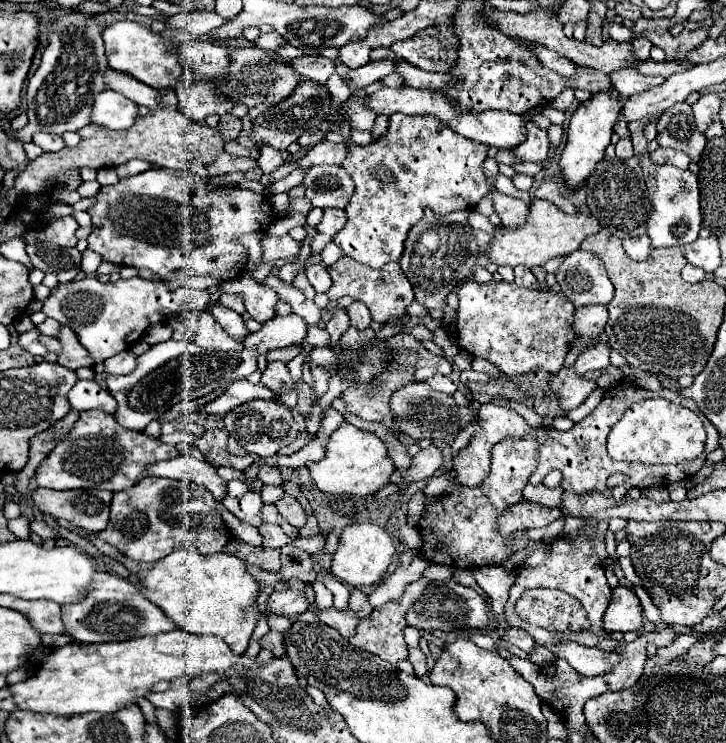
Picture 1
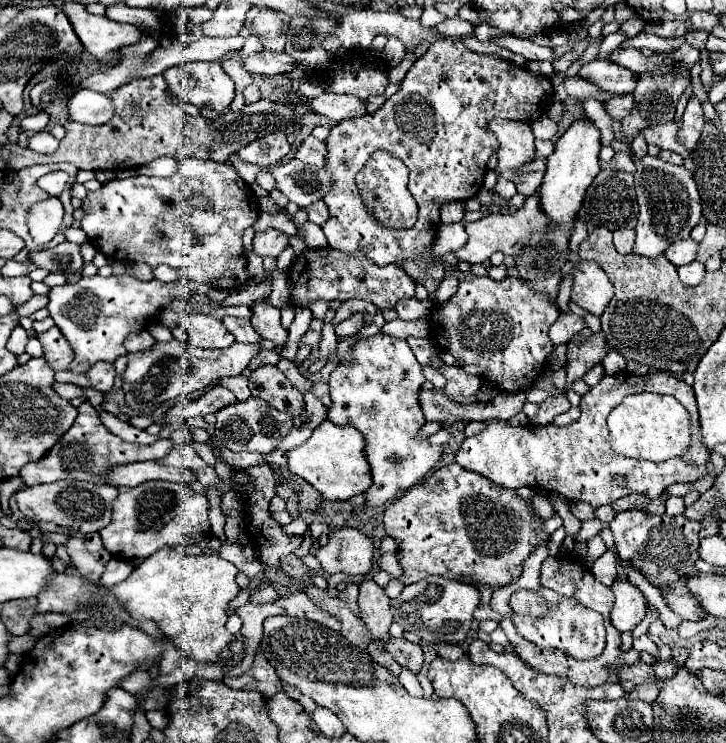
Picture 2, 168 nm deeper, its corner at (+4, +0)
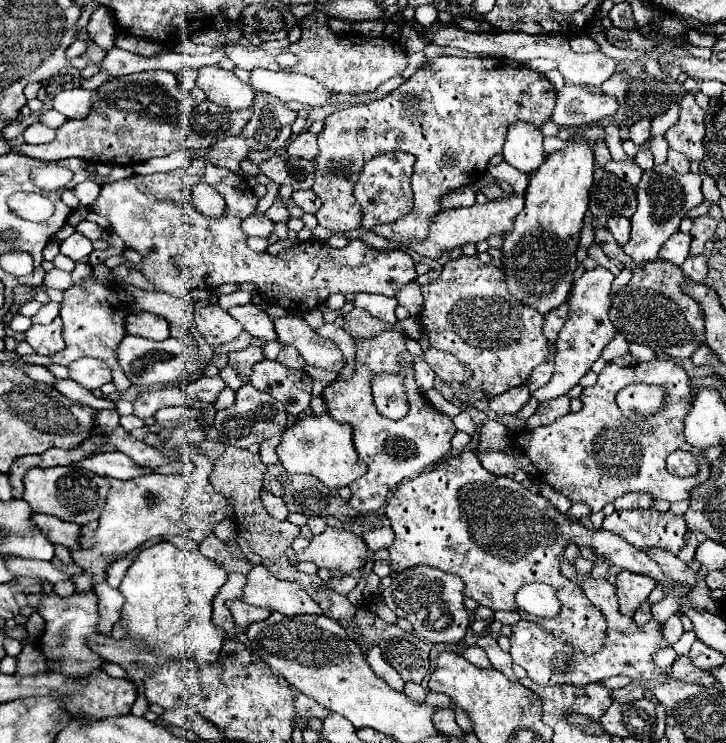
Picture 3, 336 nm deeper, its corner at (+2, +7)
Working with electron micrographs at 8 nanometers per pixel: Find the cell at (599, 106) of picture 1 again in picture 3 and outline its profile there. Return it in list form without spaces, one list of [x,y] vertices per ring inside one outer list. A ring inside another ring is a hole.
[[[568,139],[562,151],[546,157],[538,171],[530,175],[526,189],[526,205],[514,221],[512,235],[506,235],[504,269],[508,291],[524,305],[534,307],[540,313],[556,309],[566,301],[572,289],[572,273],[578,267],[576,247],[580,241],[580,229],[588,211],[588,191],[594,175],[592,143],[586,139]]]

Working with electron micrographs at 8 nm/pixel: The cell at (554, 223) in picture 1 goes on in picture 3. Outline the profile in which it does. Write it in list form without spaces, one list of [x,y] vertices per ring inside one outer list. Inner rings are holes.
[[[510,195],[504,199],[494,199],[486,205],[472,205],[472,207],[460,207],[460,209],[446,209],[440,211],[434,217],[434,223],[430,225],[430,235],[426,243],[416,243],[414,251],[420,255],[426,255],[430,259],[440,259],[444,251],[452,251],[456,247],[464,247],[468,243],[478,245],[480,241],[486,241],[492,235],[508,235],[514,229],[514,219],[524,207],[522,195]]]

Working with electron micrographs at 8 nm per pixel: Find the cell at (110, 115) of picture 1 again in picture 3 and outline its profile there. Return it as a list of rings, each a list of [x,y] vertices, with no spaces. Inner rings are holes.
[[[78,87],[78,89],[62,89],[54,95],[52,107],[64,113],[68,119],[86,119],[92,109],[94,91]]]

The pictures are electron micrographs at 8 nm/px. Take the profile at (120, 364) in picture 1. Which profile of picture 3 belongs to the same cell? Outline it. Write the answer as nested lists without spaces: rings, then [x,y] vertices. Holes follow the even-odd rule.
[[[84,357],[84,359],[78,359],[78,361],[70,363],[68,369],[70,369],[70,377],[74,381],[78,381],[82,387],[90,389],[90,391],[100,389],[104,383],[112,381],[110,367],[100,359]]]

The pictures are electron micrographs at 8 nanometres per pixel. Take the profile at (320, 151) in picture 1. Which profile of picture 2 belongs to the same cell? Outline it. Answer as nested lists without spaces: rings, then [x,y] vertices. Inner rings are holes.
[[[308,136],[302,146],[296,150],[294,154],[298,160],[306,162],[306,164],[314,164],[314,166],[324,166],[324,158],[326,158],[326,144],[320,142],[314,136]]]

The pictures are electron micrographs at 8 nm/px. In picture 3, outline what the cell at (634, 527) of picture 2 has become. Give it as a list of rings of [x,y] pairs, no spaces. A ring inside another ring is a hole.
[[[632,509],[632,511],[614,511],[610,517],[604,519],[604,529],[624,537],[630,545],[646,551],[646,549],[664,549],[664,551],[672,551],[678,553],[686,543],[684,543],[684,535],[688,531],[686,521],[682,515],[674,515],[672,511],[660,513],[654,509]]]

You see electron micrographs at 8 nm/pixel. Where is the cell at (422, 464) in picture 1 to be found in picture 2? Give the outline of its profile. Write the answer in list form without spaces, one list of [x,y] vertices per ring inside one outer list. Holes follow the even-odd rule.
[[[382,332],[370,338],[360,338],[352,346],[350,362],[336,366],[330,374],[330,422],[354,426],[362,432],[366,442],[364,454],[374,480],[364,492],[366,508],[378,508],[418,484],[444,454],[442,446],[416,438],[422,424],[426,424],[418,404],[418,392],[424,380],[422,368],[408,342]]]

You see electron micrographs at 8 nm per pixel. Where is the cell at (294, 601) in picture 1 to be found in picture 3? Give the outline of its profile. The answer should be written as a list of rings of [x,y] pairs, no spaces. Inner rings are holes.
[[[228,601],[226,607],[230,609],[234,621],[242,627],[242,629],[248,629],[248,625],[256,623],[256,621],[264,621],[272,611],[264,609],[264,607],[254,607],[254,605],[248,605],[244,601]]]

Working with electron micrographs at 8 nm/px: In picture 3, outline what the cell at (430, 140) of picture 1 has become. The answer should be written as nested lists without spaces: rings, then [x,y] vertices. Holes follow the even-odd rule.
[[[442,55],[438,59],[432,59],[428,61],[424,67],[420,67],[410,79],[406,79],[398,89],[394,89],[392,93],[388,93],[384,99],[378,99],[378,101],[370,101],[370,103],[364,103],[364,105],[354,105],[354,107],[346,107],[346,109],[340,109],[336,113],[332,113],[330,117],[324,119],[324,129],[322,133],[318,135],[318,159],[314,159],[314,165],[318,167],[318,175],[316,175],[316,183],[312,187],[312,191],[322,199],[322,207],[318,209],[316,213],[316,219],[318,219],[318,225],[330,229],[332,233],[346,233],[346,231],[352,231],[352,229],[358,229],[360,223],[362,223],[362,209],[360,205],[356,203],[354,195],[352,195],[352,187],[354,187],[354,181],[352,177],[356,177],[362,169],[362,165],[372,159],[374,155],[382,153],[382,151],[406,151],[406,153],[412,153],[416,157],[416,163],[414,163],[414,173],[412,173],[412,191],[414,191],[414,211],[402,219],[398,219],[396,223],[390,223],[390,225],[380,225],[376,227],[376,235],[392,241],[400,251],[408,251],[410,249],[410,243],[420,243],[428,237],[428,231],[430,231],[430,223],[432,223],[432,217],[440,211],[440,197],[458,189],[458,187],[464,187],[464,185],[470,185],[474,183],[478,177],[483,174],[488,167],[488,161],[492,159],[492,155],[496,153],[502,153],[502,145],[504,145],[504,139],[506,139],[506,129],[512,121],[518,121],[518,119],[524,119],[524,121],[530,121],[534,123],[536,127],[540,127],[546,119],[552,117],[552,111],[554,111],[554,103],[556,103],[556,91],[552,87],[552,83],[538,71],[532,71],[524,65],[518,65],[516,61],[510,61],[510,59],[490,59],[490,57],[452,57],[452,55]]]

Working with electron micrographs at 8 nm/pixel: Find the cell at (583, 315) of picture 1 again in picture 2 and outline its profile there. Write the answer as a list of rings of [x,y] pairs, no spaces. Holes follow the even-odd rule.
[[[566,310],[566,312],[560,312],[558,320],[552,324],[550,328],[550,338],[554,344],[566,344],[574,334],[578,334],[582,328],[586,328],[586,322],[576,316],[574,312]]]

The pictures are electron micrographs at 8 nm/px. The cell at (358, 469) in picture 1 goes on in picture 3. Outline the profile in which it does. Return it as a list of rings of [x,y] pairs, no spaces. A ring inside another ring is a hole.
[[[328,413],[316,417],[302,417],[298,423],[286,429],[278,451],[278,459],[288,473],[306,473],[318,477],[326,487],[340,489],[366,473],[366,463],[358,457],[352,443],[352,427],[332,419]]]

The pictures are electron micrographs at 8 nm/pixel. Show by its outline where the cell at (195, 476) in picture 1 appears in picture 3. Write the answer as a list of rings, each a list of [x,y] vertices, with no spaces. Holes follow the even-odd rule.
[[[120,451],[94,455],[90,459],[84,459],[80,465],[82,465],[82,469],[88,469],[88,471],[92,471],[96,475],[104,475],[104,477],[112,477],[112,479],[122,479],[122,481],[128,481],[128,479],[134,479],[134,477],[152,473],[152,469],[136,465],[128,455],[124,455]]]

